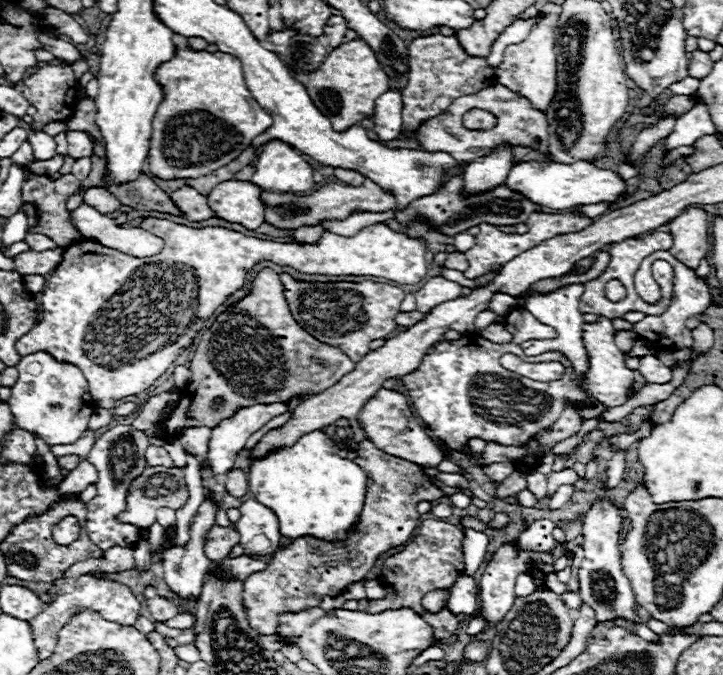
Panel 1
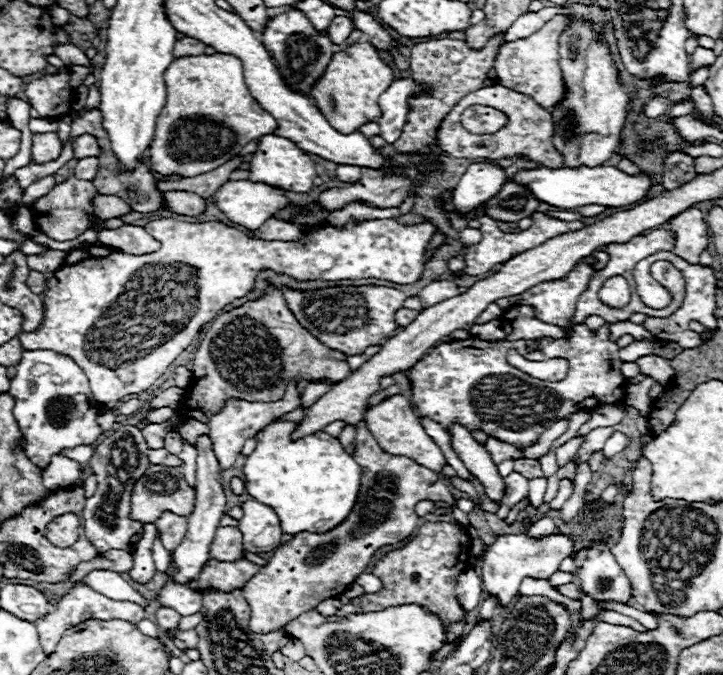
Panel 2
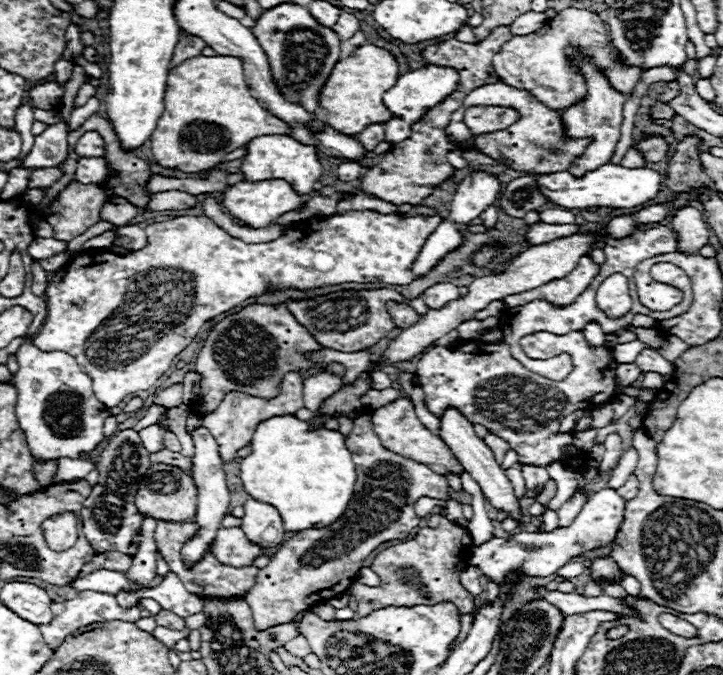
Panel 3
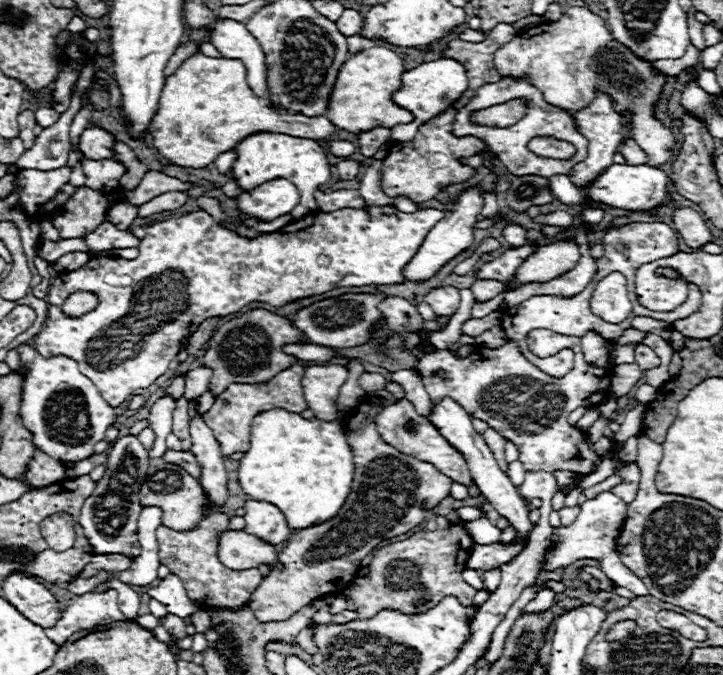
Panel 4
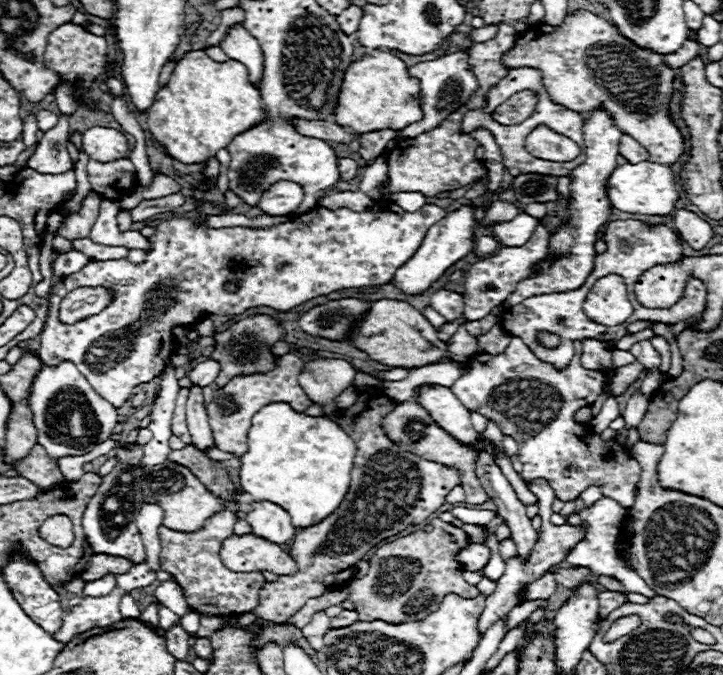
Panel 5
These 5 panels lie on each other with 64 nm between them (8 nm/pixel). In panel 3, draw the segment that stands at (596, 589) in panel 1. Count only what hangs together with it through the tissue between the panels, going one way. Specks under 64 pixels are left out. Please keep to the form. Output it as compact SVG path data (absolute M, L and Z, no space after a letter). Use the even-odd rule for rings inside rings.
M598 556L588 564L590 570L590 578L594 582L618 582L620 576L620 568L618 564L610 558L610 556Z

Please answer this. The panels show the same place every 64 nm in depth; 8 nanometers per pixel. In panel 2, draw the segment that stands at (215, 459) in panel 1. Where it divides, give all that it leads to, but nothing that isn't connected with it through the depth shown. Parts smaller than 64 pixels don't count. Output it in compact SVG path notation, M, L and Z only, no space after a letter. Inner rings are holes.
M294 382L288 384L288 390L286 390L284 398L278 400L278 402L240 402L240 400L226 402L224 412L216 414L212 418L212 422L208 424L210 426L212 450L214 450L214 454L220 462L220 468L222 470L230 468L248 438L252 438L256 432L260 432L264 426L268 426L268 422L272 422L274 418L280 418L280 416L284 416L286 412L290 412L298 406L300 406L300 394L298 394L298 386Z

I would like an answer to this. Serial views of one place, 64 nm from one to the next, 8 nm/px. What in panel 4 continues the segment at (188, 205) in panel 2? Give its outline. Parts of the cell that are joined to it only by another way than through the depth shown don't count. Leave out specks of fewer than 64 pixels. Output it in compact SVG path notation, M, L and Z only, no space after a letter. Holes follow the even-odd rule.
M164 192L160 196L156 196L154 200L138 206L138 216L152 216L158 212L166 212L166 210L176 210L180 206L184 206L188 202L188 194L186 192Z

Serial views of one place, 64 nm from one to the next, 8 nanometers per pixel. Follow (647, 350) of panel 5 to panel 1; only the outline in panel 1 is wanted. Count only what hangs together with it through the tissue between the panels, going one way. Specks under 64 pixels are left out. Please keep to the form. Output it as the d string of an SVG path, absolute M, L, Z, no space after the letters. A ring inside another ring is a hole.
M642 356L638 372L644 376L646 384L666 384L672 380L672 370L664 366L656 356Z

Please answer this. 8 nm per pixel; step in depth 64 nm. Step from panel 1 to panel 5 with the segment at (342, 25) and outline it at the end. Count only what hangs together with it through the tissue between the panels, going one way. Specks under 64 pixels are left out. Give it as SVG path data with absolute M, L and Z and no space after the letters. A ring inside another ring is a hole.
M348 6L344 10L344 14L338 16L340 30L344 30L344 34L348 34L348 36L358 30L360 20L362 20L362 8L358 8L358 6Z

